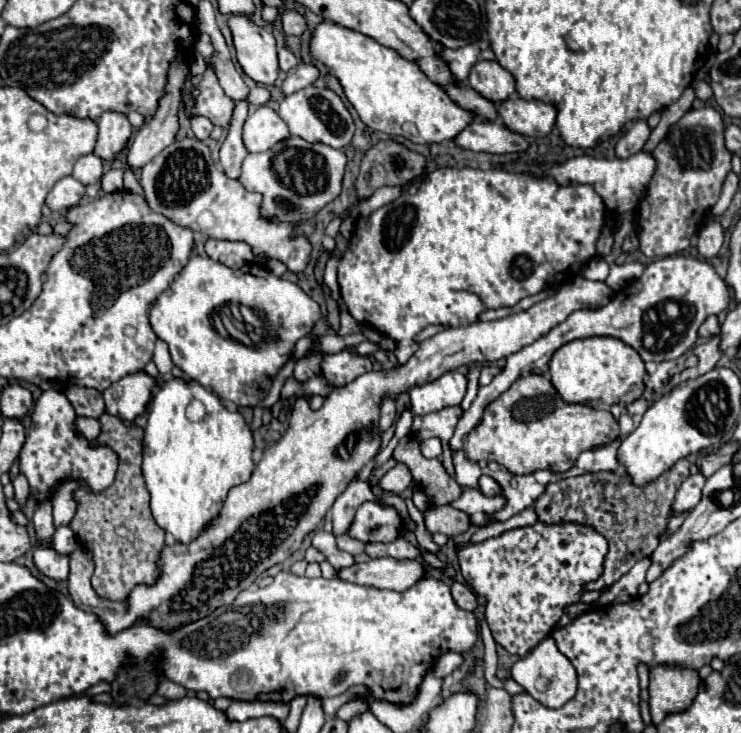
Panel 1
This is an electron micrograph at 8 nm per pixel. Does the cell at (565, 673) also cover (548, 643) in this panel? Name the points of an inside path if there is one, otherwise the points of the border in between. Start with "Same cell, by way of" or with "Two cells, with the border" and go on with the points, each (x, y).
Same cell, by way of (557, 658)

